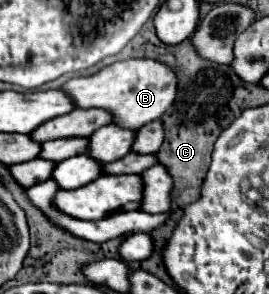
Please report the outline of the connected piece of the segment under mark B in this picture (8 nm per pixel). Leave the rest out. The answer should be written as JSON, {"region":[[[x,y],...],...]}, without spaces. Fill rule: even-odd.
{"region":[[[126,59],[102,67],[94,75],[74,77],[62,85],[70,97],[76,99],[76,107],[102,107],[116,115],[116,123],[128,129],[140,129],[142,125],[160,119],[174,103],[178,93],[178,75],[166,63],[154,59]]]}

